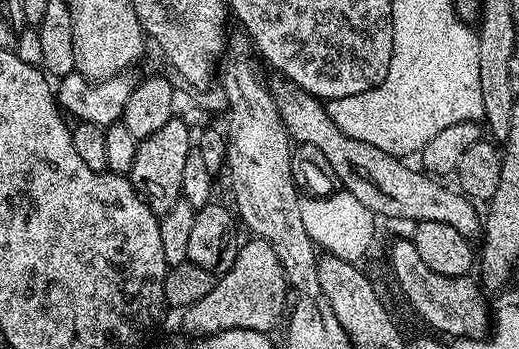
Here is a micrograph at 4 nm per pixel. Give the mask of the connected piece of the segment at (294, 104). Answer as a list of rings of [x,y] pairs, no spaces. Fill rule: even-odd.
[[[285,78],[270,80],[268,87],[274,95],[280,118],[284,122],[286,132],[291,141],[298,144],[311,144],[324,154],[330,164],[330,171],[334,173],[335,181],[345,191],[351,192],[368,210],[379,217],[387,216],[390,220],[410,220],[417,222],[448,222],[448,226],[456,226],[460,234],[473,237],[474,227],[479,227],[480,212],[476,209],[475,201],[463,196],[461,191],[453,187],[445,188],[445,183],[439,182],[433,175],[409,168],[405,159],[389,156],[384,150],[372,146],[368,142],[353,140],[345,136],[338,128],[333,115],[325,112],[323,105],[315,97],[308,95],[300,86],[296,86]]]

